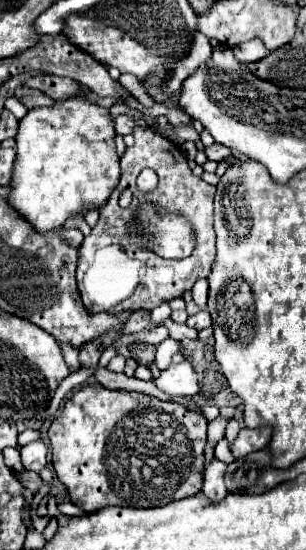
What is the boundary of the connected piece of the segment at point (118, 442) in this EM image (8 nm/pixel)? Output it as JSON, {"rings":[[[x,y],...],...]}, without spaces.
{"rings":[[[91,381],[65,401],[63,411],[49,427],[49,439],[57,479],[67,487],[71,503],[81,507],[85,513],[93,513],[107,505],[155,503],[161,499],[179,501],[201,493],[207,419],[177,403],[159,401],[141,393],[111,391],[97,381]]]}

